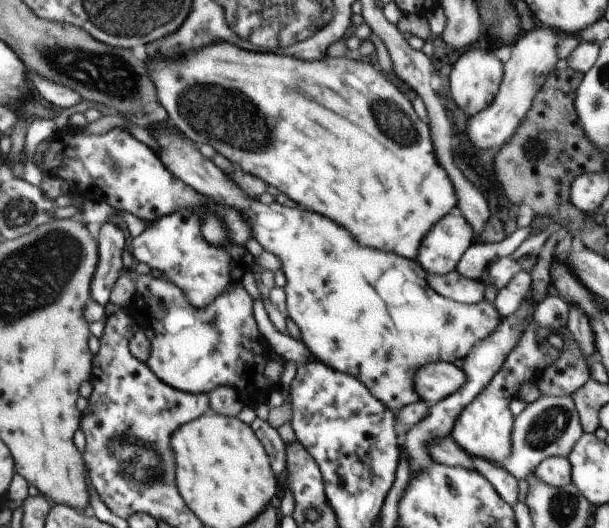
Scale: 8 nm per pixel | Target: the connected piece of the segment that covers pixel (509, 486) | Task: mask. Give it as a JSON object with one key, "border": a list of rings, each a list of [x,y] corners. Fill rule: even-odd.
{"border":[[[472,457],[475,470],[479,472],[511,507],[518,502],[518,479],[509,475],[499,464]]]}

